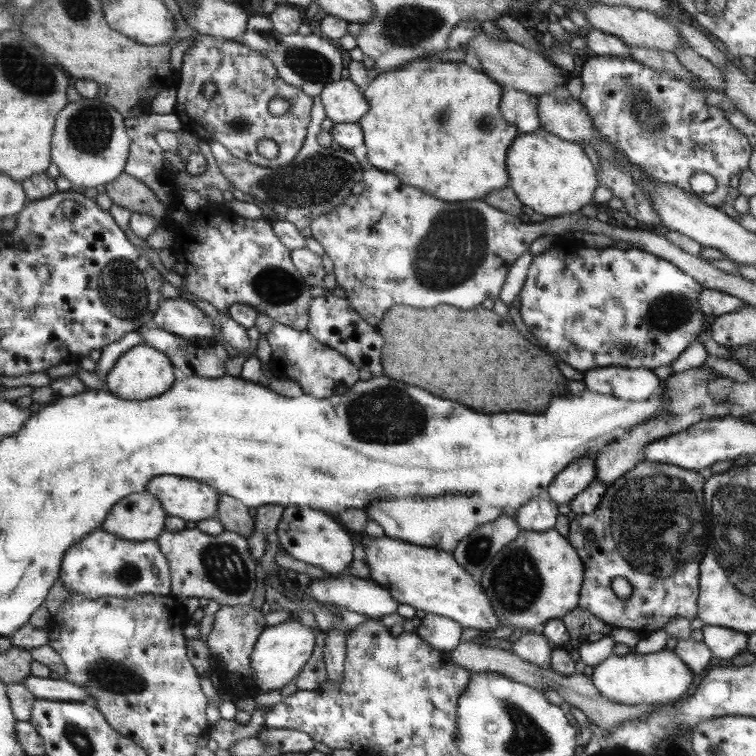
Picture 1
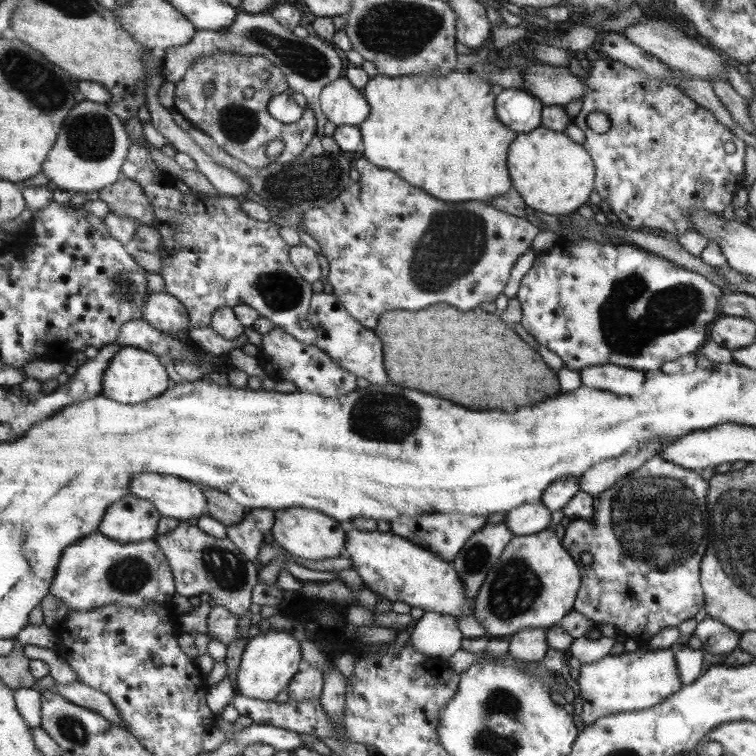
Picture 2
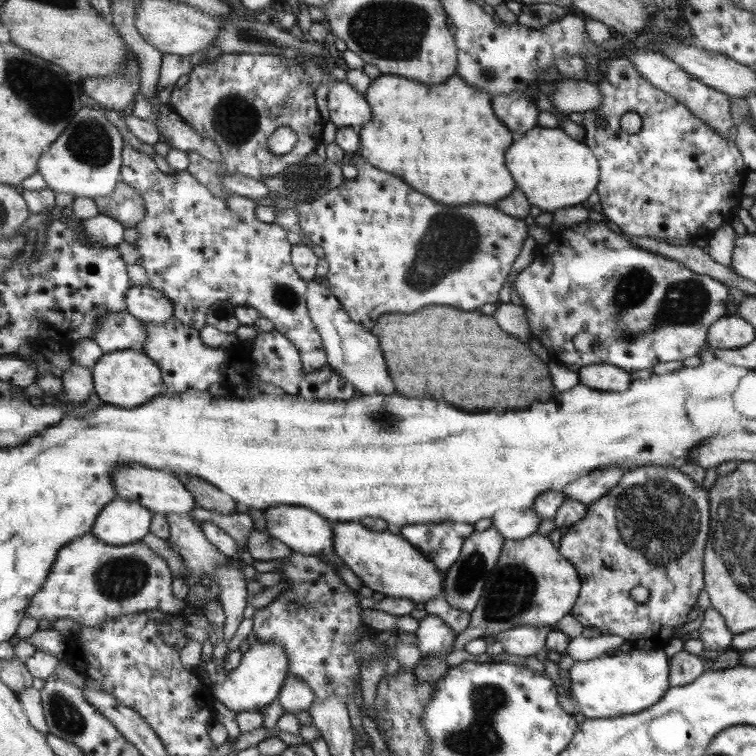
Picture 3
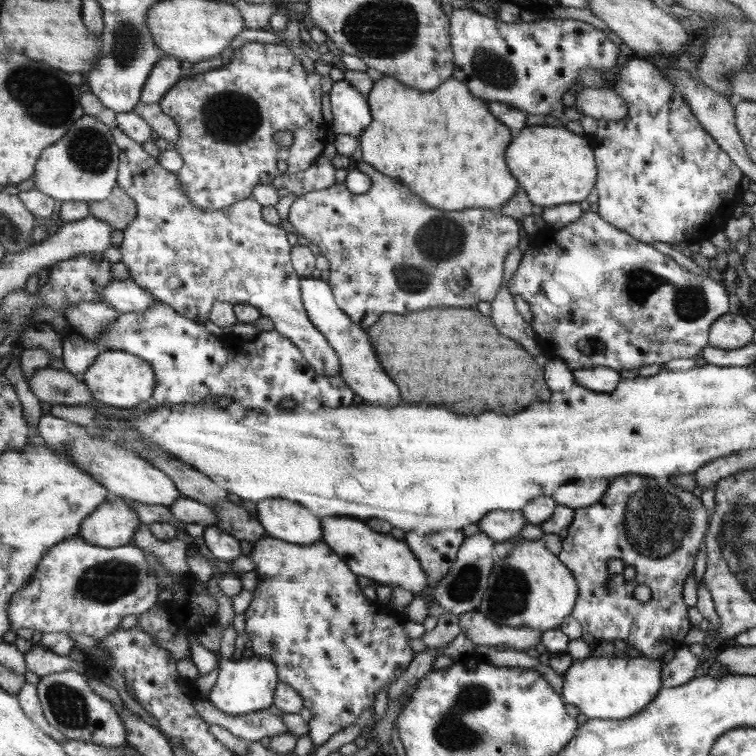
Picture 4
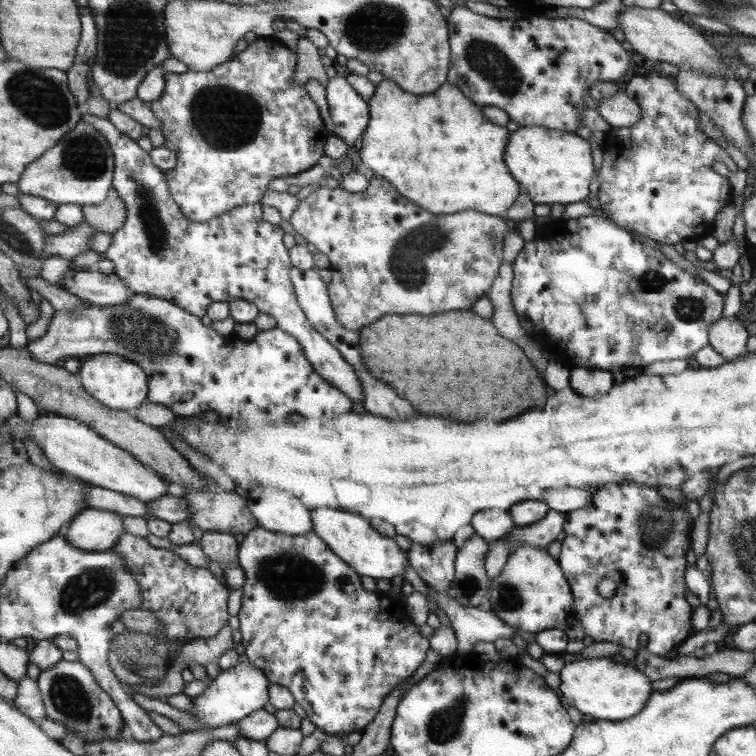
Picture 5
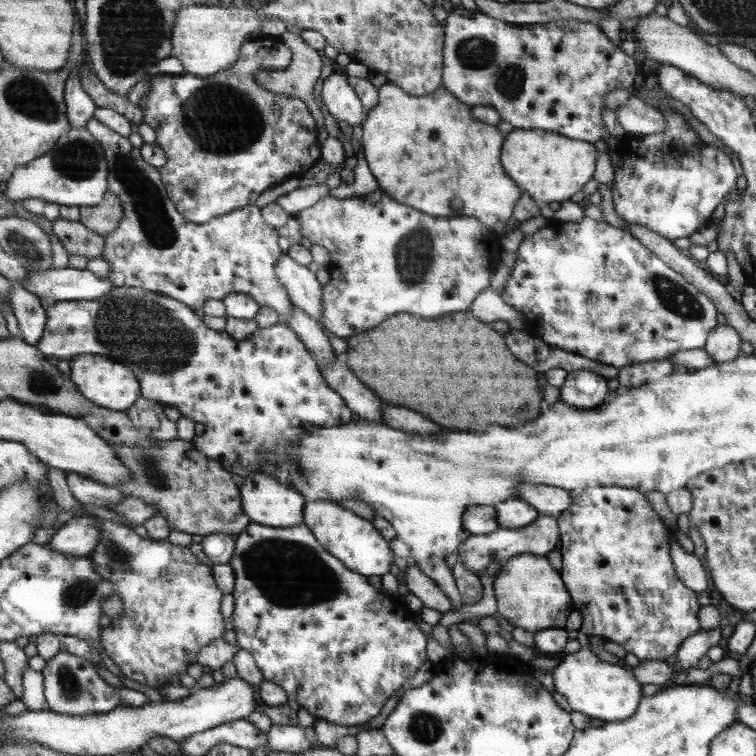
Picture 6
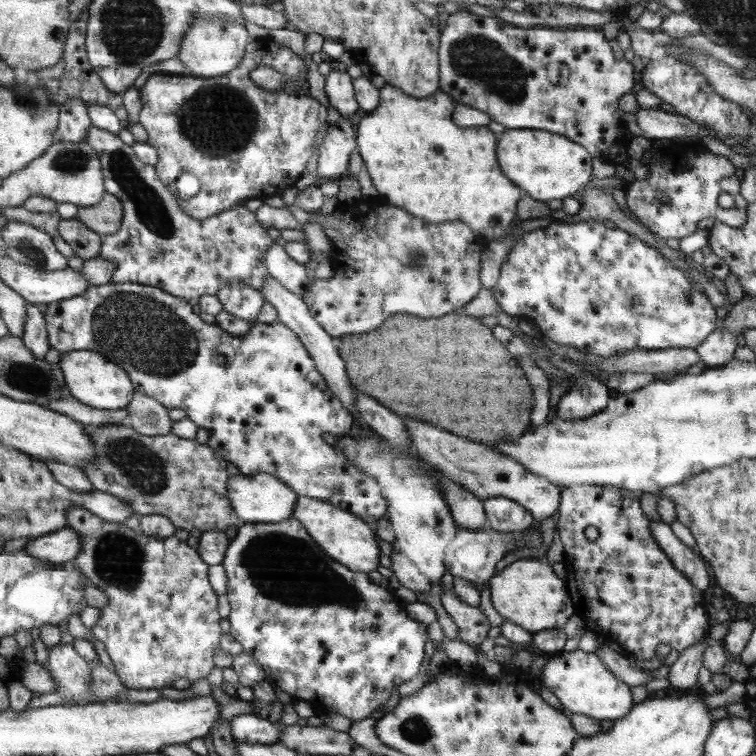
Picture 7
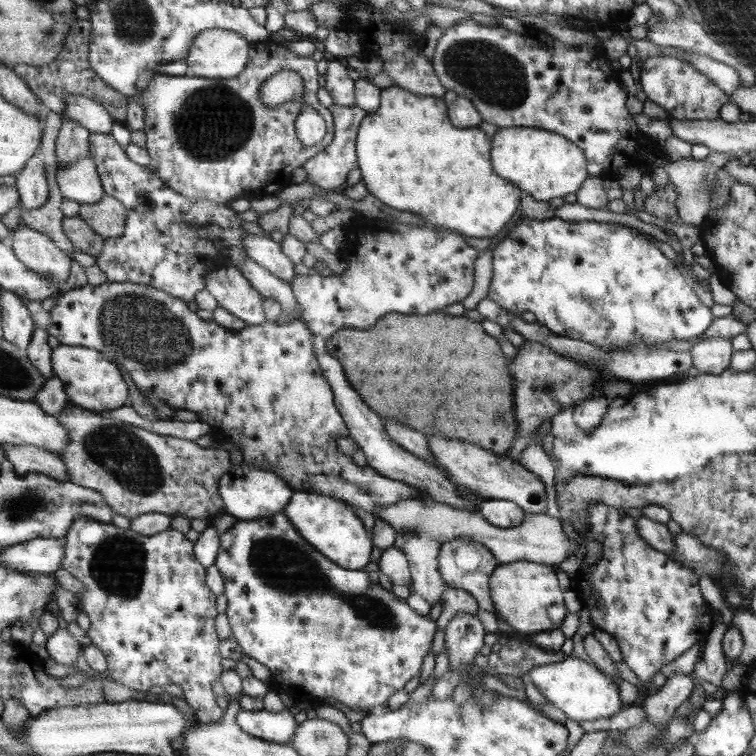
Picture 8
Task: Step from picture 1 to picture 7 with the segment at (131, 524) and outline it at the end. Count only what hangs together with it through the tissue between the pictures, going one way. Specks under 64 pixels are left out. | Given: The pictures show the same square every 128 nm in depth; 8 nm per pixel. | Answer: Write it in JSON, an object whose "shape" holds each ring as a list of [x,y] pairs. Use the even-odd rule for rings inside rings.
{"shape":[[[70,526],[39,537],[31,537],[23,547],[40,562],[61,565],[75,559],[79,553],[81,539]]]}

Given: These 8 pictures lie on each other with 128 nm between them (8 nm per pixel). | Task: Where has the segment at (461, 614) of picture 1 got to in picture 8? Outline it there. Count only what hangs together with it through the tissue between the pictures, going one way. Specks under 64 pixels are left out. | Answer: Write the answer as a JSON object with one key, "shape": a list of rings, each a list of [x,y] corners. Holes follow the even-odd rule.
{"shape":[[[297,490],[291,494],[290,501],[287,502],[282,513],[290,519],[291,525],[299,535],[331,563],[346,570],[362,571],[369,562],[373,543],[369,540],[365,528],[361,526],[361,520],[353,514],[353,509],[347,508],[338,499]]]}

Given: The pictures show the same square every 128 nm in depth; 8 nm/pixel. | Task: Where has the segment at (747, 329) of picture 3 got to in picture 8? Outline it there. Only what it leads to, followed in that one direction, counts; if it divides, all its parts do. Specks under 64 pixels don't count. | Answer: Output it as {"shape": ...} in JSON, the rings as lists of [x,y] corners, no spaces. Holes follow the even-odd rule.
{"shape":[[[703,338],[688,351],[699,374],[723,373],[730,366],[731,341],[726,338]]]}

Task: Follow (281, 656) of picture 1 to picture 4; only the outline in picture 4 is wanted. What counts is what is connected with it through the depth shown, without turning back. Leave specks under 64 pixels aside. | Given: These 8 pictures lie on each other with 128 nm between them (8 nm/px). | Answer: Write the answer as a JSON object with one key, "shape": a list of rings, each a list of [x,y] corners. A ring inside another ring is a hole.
{"shape":[[[252,655],[250,658],[233,662],[219,656],[217,664],[217,678],[206,698],[217,711],[235,716],[268,709],[273,704],[278,671],[269,657]]]}

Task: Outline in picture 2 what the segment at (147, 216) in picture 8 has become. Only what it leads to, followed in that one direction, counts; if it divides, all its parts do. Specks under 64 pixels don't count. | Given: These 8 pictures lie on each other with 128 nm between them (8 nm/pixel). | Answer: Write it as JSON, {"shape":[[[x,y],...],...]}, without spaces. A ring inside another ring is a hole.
{"shape":[[[133,142],[127,159],[123,161],[123,176],[139,183],[154,205],[154,221],[148,225],[155,233],[159,233],[159,246],[153,252],[161,257],[161,268],[157,273],[163,278],[163,290],[185,307],[189,319],[187,328],[205,327],[211,318],[211,312],[219,306],[231,308],[247,305],[299,342],[315,345],[318,334],[309,320],[309,304],[313,296],[310,283],[303,279],[287,260],[287,244],[279,236],[279,226],[270,221],[259,222],[251,219],[241,210],[242,203],[227,195],[213,197],[207,193],[189,190],[185,198],[173,186],[167,186],[159,180],[147,184],[147,156],[151,156],[147,148],[143,148],[139,142]]]}

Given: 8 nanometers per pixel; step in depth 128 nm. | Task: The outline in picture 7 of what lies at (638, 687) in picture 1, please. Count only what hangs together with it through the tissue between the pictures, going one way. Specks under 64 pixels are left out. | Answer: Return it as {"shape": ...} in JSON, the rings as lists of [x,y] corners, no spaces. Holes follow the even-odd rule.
{"shape":[[[580,649],[571,652],[561,650],[555,658],[546,659],[537,680],[559,699],[562,708],[568,713],[580,714],[597,721],[616,721],[625,717],[634,707],[631,687],[611,674],[595,653]]]}

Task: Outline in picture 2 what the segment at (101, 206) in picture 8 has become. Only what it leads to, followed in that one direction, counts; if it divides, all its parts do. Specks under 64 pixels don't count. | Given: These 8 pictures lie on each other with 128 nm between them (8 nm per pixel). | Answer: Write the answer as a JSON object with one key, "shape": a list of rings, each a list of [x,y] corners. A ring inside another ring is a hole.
{"shape":[[[119,178],[113,185],[98,190],[98,198],[105,202],[109,211],[121,218],[131,218],[138,224],[149,224],[154,221],[154,205],[146,197],[139,183]]]}

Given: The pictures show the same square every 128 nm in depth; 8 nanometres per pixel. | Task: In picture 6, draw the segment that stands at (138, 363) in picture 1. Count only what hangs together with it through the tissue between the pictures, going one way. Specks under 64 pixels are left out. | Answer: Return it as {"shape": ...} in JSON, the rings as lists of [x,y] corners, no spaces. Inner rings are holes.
{"shape":[[[81,354],[69,361],[69,377],[89,402],[114,411],[125,411],[141,396],[139,381],[130,367],[95,354]]]}

